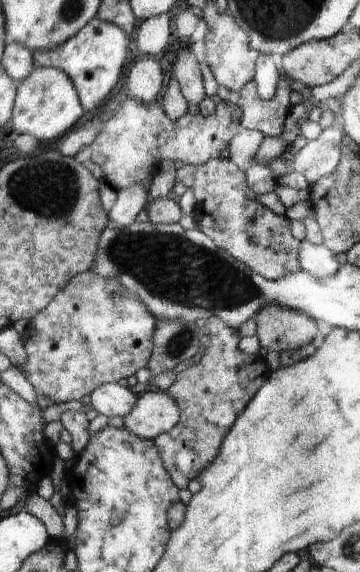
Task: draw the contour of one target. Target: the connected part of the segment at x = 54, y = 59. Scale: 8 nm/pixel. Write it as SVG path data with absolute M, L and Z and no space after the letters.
M95 16L61 47L50 51L34 50L34 66L53 67L66 72L78 92L82 107L91 112L99 106L99 102L105 104L110 97L118 96L121 90L119 79L123 76L129 43L130 38L122 28L107 21L100 21Z

